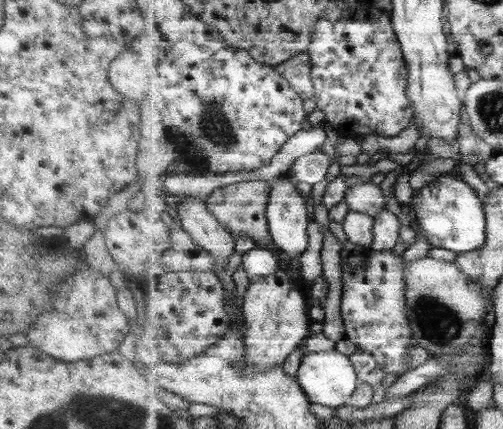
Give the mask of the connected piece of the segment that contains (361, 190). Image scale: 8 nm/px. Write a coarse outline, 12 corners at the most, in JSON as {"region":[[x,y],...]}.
{"region":[[371,181],[352,186],[352,210],[372,215],[388,205],[380,185]]}

